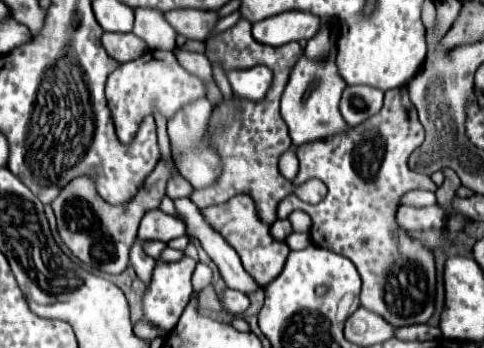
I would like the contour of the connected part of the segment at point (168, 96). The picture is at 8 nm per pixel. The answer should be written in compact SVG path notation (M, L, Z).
M148 50L140 58L128 64L122 64L118 70L114 70L108 76L108 82L106 82L106 102L112 114L116 134L120 142L124 144L128 144L134 138L138 130L138 122L144 118L144 114L152 114L156 108L162 112L164 118L170 118L176 110L180 110L180 106L204 94L206 94L206 88L202 80L186 72L178 64L172 52L162 52L162 50Z

